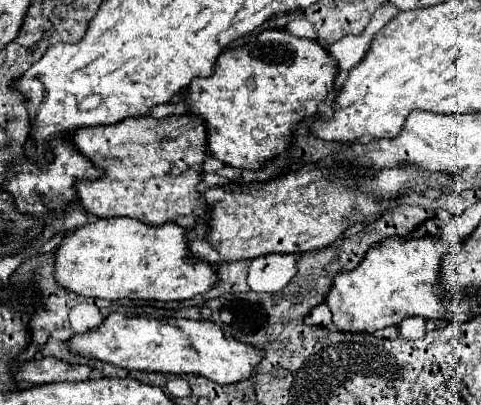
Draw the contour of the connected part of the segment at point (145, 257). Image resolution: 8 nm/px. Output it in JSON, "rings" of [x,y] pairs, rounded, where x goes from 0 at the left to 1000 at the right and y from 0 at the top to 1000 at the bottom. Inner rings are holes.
{"rings":[[[220,538],[204,548],[183,548],[162,563],[150,583],[133,588],[116,617],[116,696],[158,726],[187,736],[274,736],[274,741],[387,741],[412,726],[424,726],[445,711],[453,677],[449,662],[407,632],[391,612],[387,563],[362,548],[337,558],[312,558],[283,538]]]}

